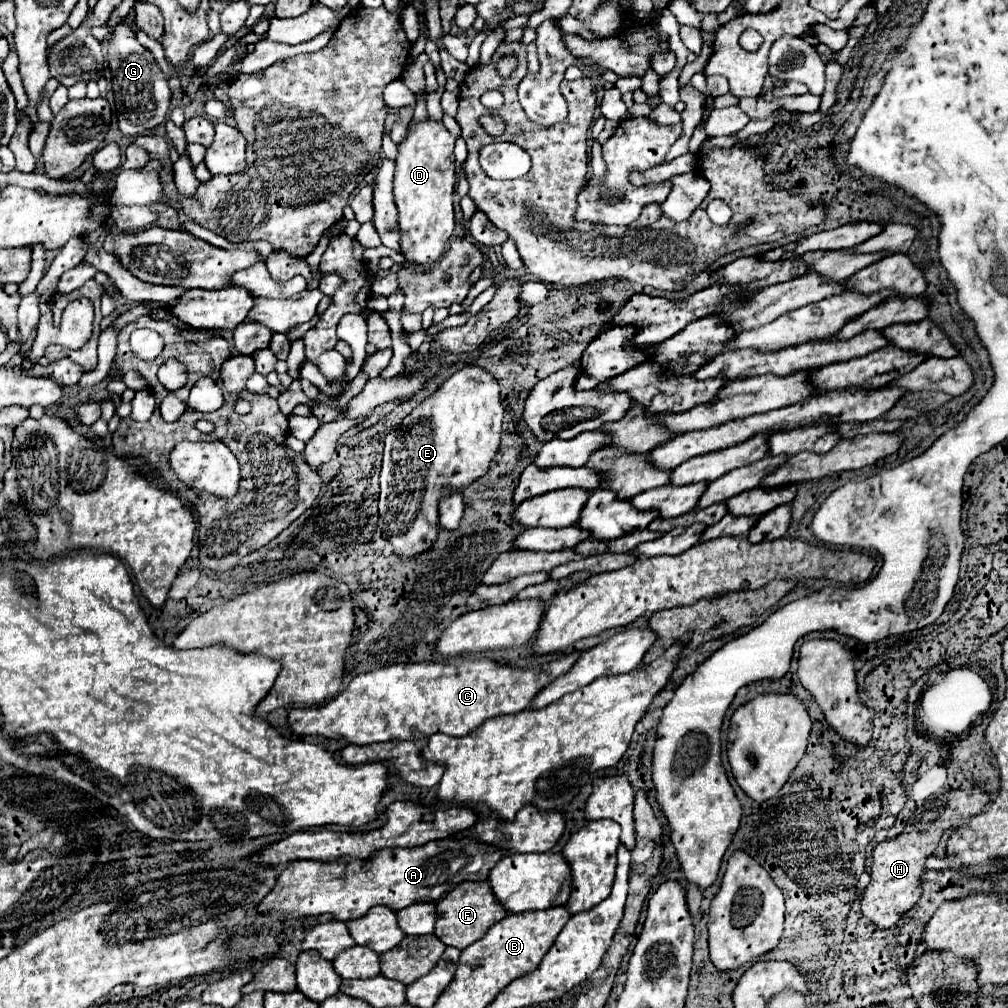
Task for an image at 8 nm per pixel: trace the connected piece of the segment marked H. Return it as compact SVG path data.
M973 786L971 790L959 788L947 794L939 794L939 798L925 802L913 812L901 836L877 844L873 850L871 884L861 894L863 916L867 916L877 928L895 926L897 920L907 910L911 910L921 898L921 892L923 892L921 876L925 872L925 860L935 852L943 832L971 820L975 814L979 814L985 808L987 802L989 802L989 794L979 786Z

